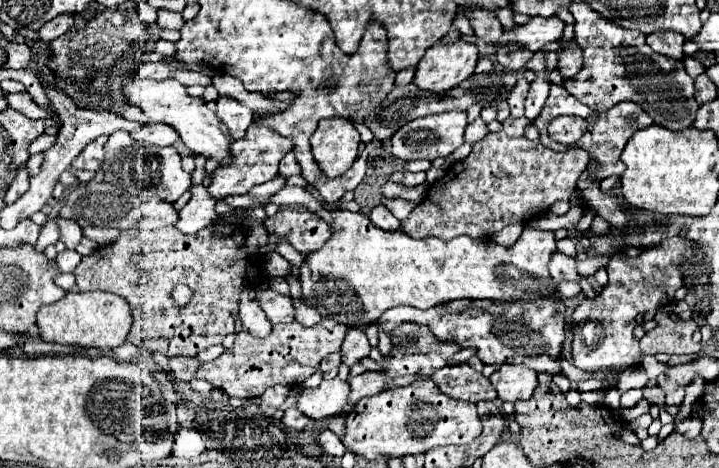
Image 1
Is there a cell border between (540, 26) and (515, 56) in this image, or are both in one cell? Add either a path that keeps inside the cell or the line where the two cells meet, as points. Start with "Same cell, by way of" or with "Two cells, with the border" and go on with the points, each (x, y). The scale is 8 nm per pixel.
Two cells, with the border (495, 49), (501, 48), (502, 46), (507, 46), (508, 44), (516, 44), (516, 46), (525, 47), (525, 49), (530, 49), (533, 52)

